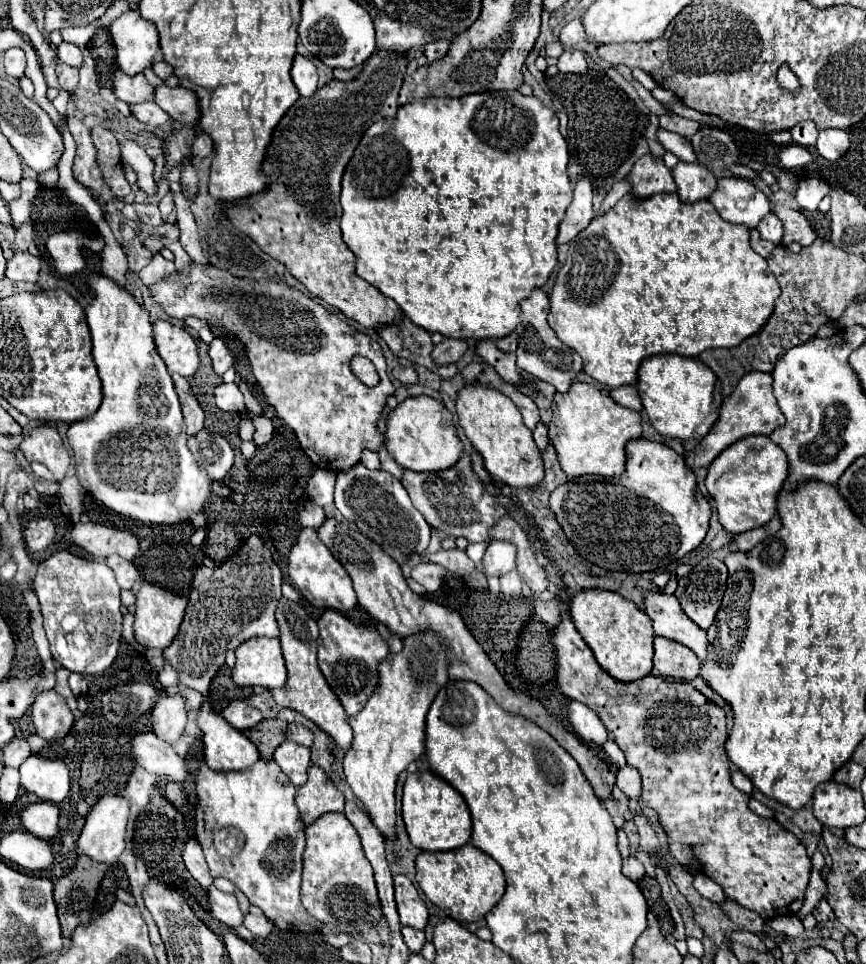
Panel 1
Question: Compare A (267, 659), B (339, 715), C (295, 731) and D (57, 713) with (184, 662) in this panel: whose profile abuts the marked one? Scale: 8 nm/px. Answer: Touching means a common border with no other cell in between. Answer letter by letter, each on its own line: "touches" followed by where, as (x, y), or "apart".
A: touches (254, 637)
B: touches (275, 618)
C: apart
D: apart

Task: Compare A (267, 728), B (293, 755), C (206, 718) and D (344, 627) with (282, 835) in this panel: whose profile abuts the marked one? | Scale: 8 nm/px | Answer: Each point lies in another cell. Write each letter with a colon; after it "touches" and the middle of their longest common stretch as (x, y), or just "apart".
A: touches (265, 760)
B: touches (284, 773)
C: touches (230, 770)
D: apart

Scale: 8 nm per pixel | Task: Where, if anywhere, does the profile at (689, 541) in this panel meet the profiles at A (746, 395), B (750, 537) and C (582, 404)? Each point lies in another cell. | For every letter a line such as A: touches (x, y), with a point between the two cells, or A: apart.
A: touches (687, 466)
B: apart
C: touches (610, 476)

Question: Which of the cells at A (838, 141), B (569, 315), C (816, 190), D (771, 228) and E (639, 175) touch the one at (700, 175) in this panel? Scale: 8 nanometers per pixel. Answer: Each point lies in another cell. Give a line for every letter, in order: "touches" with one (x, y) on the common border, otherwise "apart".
A: apart
B: touches (689, 202)
C: apart
D: apart
E: touches (674, 180)

